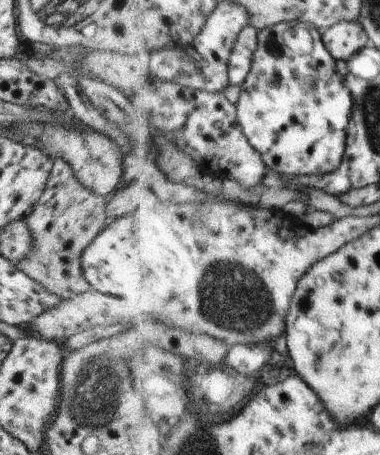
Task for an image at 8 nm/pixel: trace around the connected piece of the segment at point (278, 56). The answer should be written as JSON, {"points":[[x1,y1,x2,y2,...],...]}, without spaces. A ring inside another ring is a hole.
{"points":[[305,21,282,22,260,30,252,73,241,86,239,121,252,145,262,153,266,165,284,175,320,175,336,171,348,149,348,133,355,97,346,76,338,72,337,59,326,45,323,33]]}

